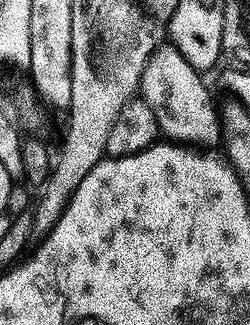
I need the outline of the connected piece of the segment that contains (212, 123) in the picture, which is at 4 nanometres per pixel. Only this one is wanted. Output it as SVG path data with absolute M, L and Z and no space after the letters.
M162 46L147 62L143 70L140 99L151 106L155 118L159 118L159 132L166 141L194 150L213 150L222 143L223 129L219 119L219 108L213 105L213 96L205 85L206 77L197 71L191 62L183 58L178 48Z

